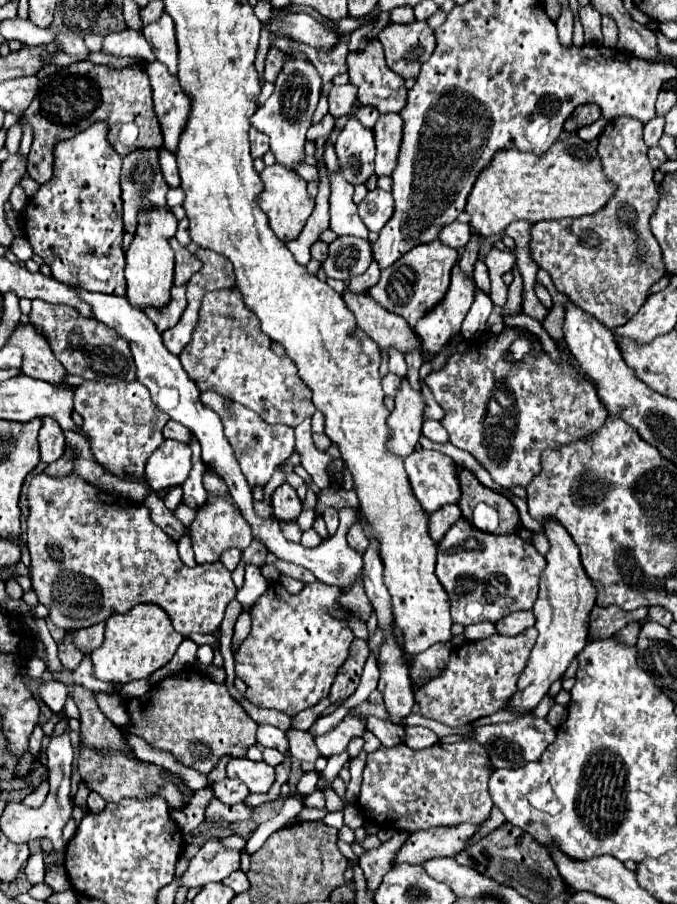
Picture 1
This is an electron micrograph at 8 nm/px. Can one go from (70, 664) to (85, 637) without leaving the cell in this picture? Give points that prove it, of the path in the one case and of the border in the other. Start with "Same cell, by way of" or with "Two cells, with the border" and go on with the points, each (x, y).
Two cells, with the border (71, 632), (71, 635), (73, 636), (73, 641), (75, 641), (75, 645), (78, 645), (79, 647), (81, 647), (82, 650), (85, 650), (87, 655)

